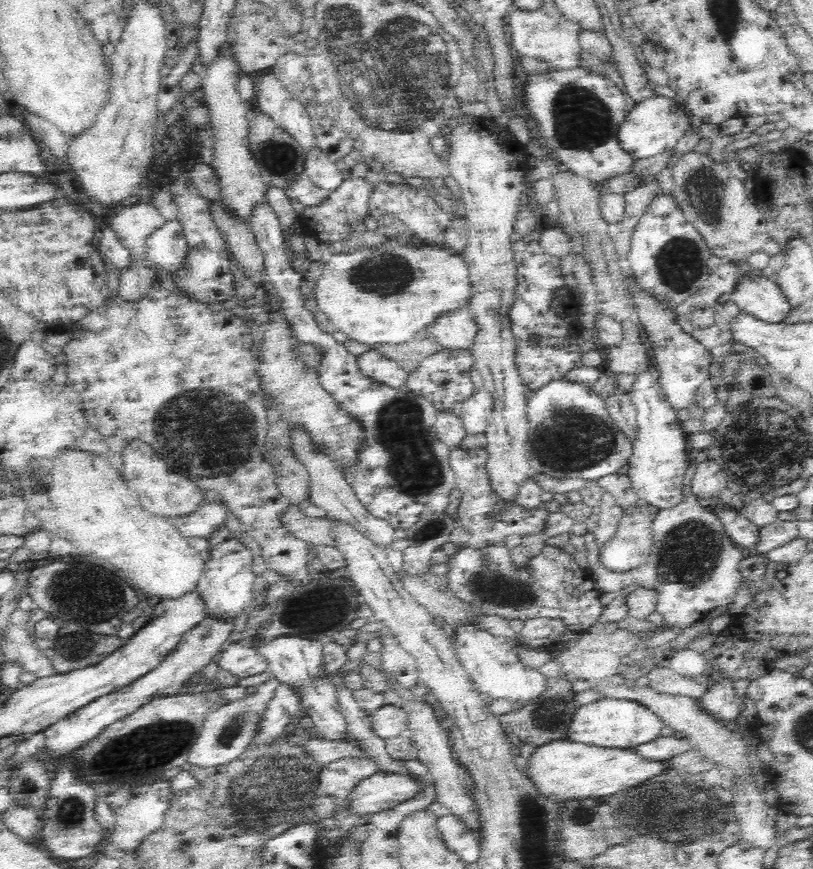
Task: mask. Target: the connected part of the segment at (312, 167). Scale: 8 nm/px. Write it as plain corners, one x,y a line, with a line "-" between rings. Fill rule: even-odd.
322,149
307,155
304,174
318,188
334,192
345,180
342,171

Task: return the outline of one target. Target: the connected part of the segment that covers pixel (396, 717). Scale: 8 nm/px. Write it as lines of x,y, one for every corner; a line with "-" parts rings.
390,701
372,713
370,721
374,733
378,735
378,741
388,741
390,738
397,738
407,732
405,713

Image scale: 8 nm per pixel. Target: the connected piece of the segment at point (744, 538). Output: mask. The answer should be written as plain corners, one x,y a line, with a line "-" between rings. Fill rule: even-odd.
713,508
715,514
719,516
725,531
731,541
746,555
756,555
758,552
758,542
760,542
760,529
754,526
748,519
744,518
739,511
732,508

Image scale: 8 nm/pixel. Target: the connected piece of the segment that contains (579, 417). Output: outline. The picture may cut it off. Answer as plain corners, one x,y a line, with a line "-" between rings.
567,378
549,382
528,396
527,420
529,442
526,455
533,475
542,473
556,479
579,478
595,483
609,474
624,471
633,453
633,444
614,424
604,400
591,387

